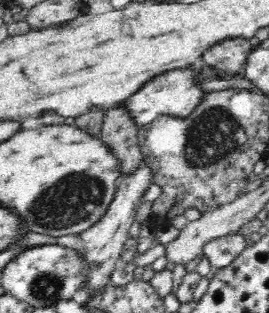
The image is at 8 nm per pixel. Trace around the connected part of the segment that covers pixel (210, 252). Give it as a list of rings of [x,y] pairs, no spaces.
[[[241,234],[223,235],[217,239],[211,239],[203,247],[203,255],[208,259],[211,267],[219,269],[231,265],[239,254],[248,249],[247,237]]]

